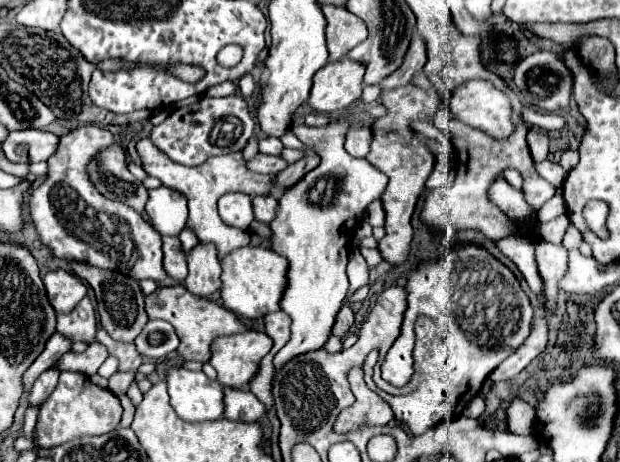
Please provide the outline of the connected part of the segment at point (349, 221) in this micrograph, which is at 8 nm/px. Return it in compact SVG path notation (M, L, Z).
M300 122L290 124L290 132L294 132L302 144L320 152L322 162L298 180L294 188L286 188L278 200L276 218L268 224L272 230L272 250L290 262L288 288L280 306L292 318L292 336L274 356L274 368L326 344L334 318L348 296L346 264L352 234L358 222L362 222L366 206L382 196L388 182L368 160L358 160L344 150L348 128L350 124L346 122L326 124L322 128L310 128Z

